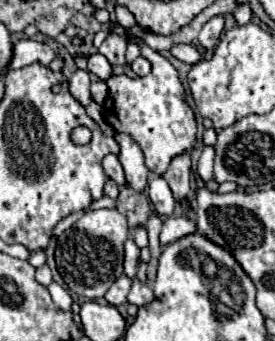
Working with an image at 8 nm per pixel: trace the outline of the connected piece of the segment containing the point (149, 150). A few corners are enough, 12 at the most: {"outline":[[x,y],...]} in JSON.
{"outline":[[176,69],[106,81],[104,119],[140,145],[150,171],[196,145],[196,119]]}

